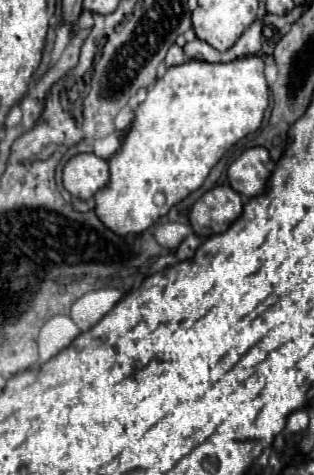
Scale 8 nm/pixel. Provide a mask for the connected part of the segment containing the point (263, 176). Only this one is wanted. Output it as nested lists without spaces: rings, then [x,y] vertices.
[[[264,147],[246,149],[228,169],[230,187],[244,197],[260,195],[270,179],[270,169],[266,167],[268,163],[270,163],[268,149]]]

